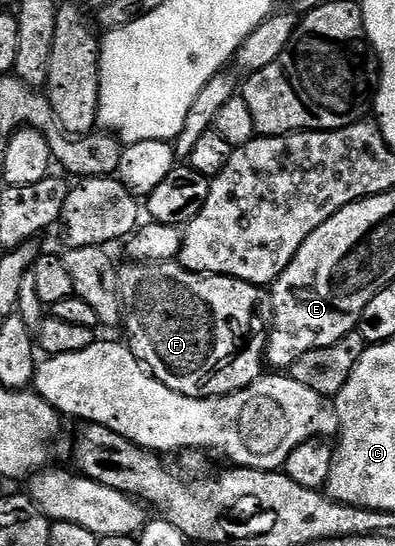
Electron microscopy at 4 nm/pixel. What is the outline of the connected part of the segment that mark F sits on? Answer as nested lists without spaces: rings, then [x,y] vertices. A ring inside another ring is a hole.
[[[177,261],[172,263],[130,263],[126,265],[126,268],[123,266],[118,273],[118,292],[122,302],[124,332],[126,331],[127,339],[125,339],[125,342],[128,344],[130,352],[141,361],[143,367],[164,385],[168,385],[168,389],[197,399],[215,399],[218,395],[230,395],[234,391],[252,385],[264,374],[266,340],[272,326],[272,308],[270,295],[262,291],[265,290],[259,284],[245,283],[227,275],[198,275],[194,271],[184,269],[181,263]]]

